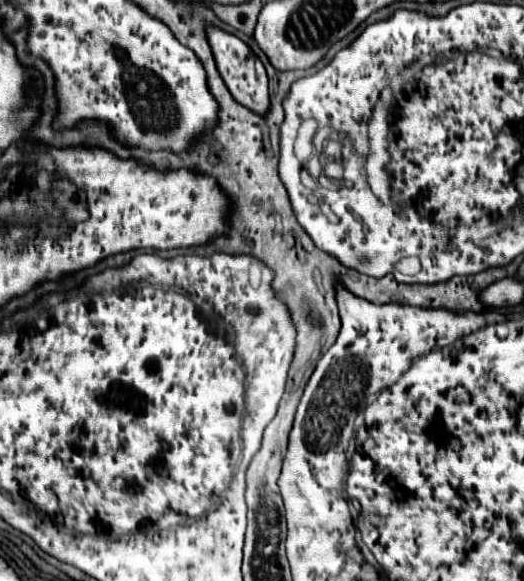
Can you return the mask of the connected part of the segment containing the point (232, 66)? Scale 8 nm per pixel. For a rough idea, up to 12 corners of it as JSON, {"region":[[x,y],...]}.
{"region":[[210,27],[218,71],[234,99],[264,115],[268,75],[236,35]]}

